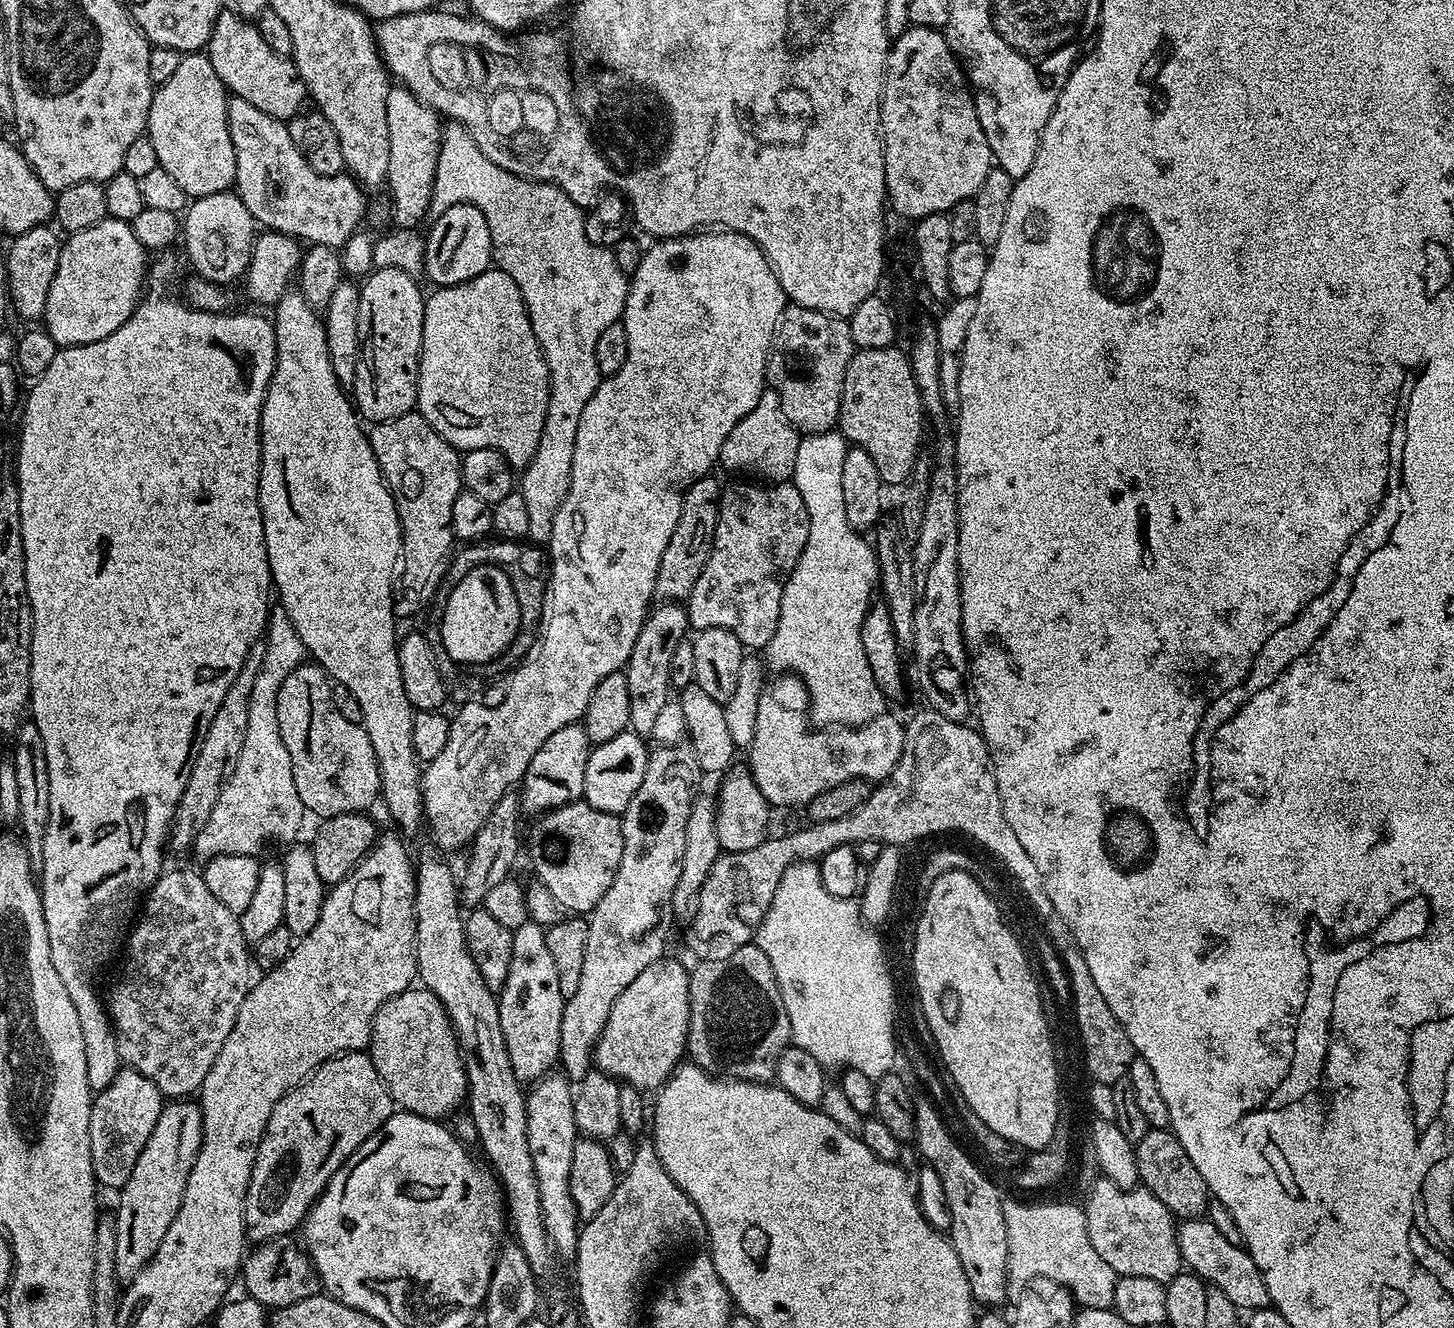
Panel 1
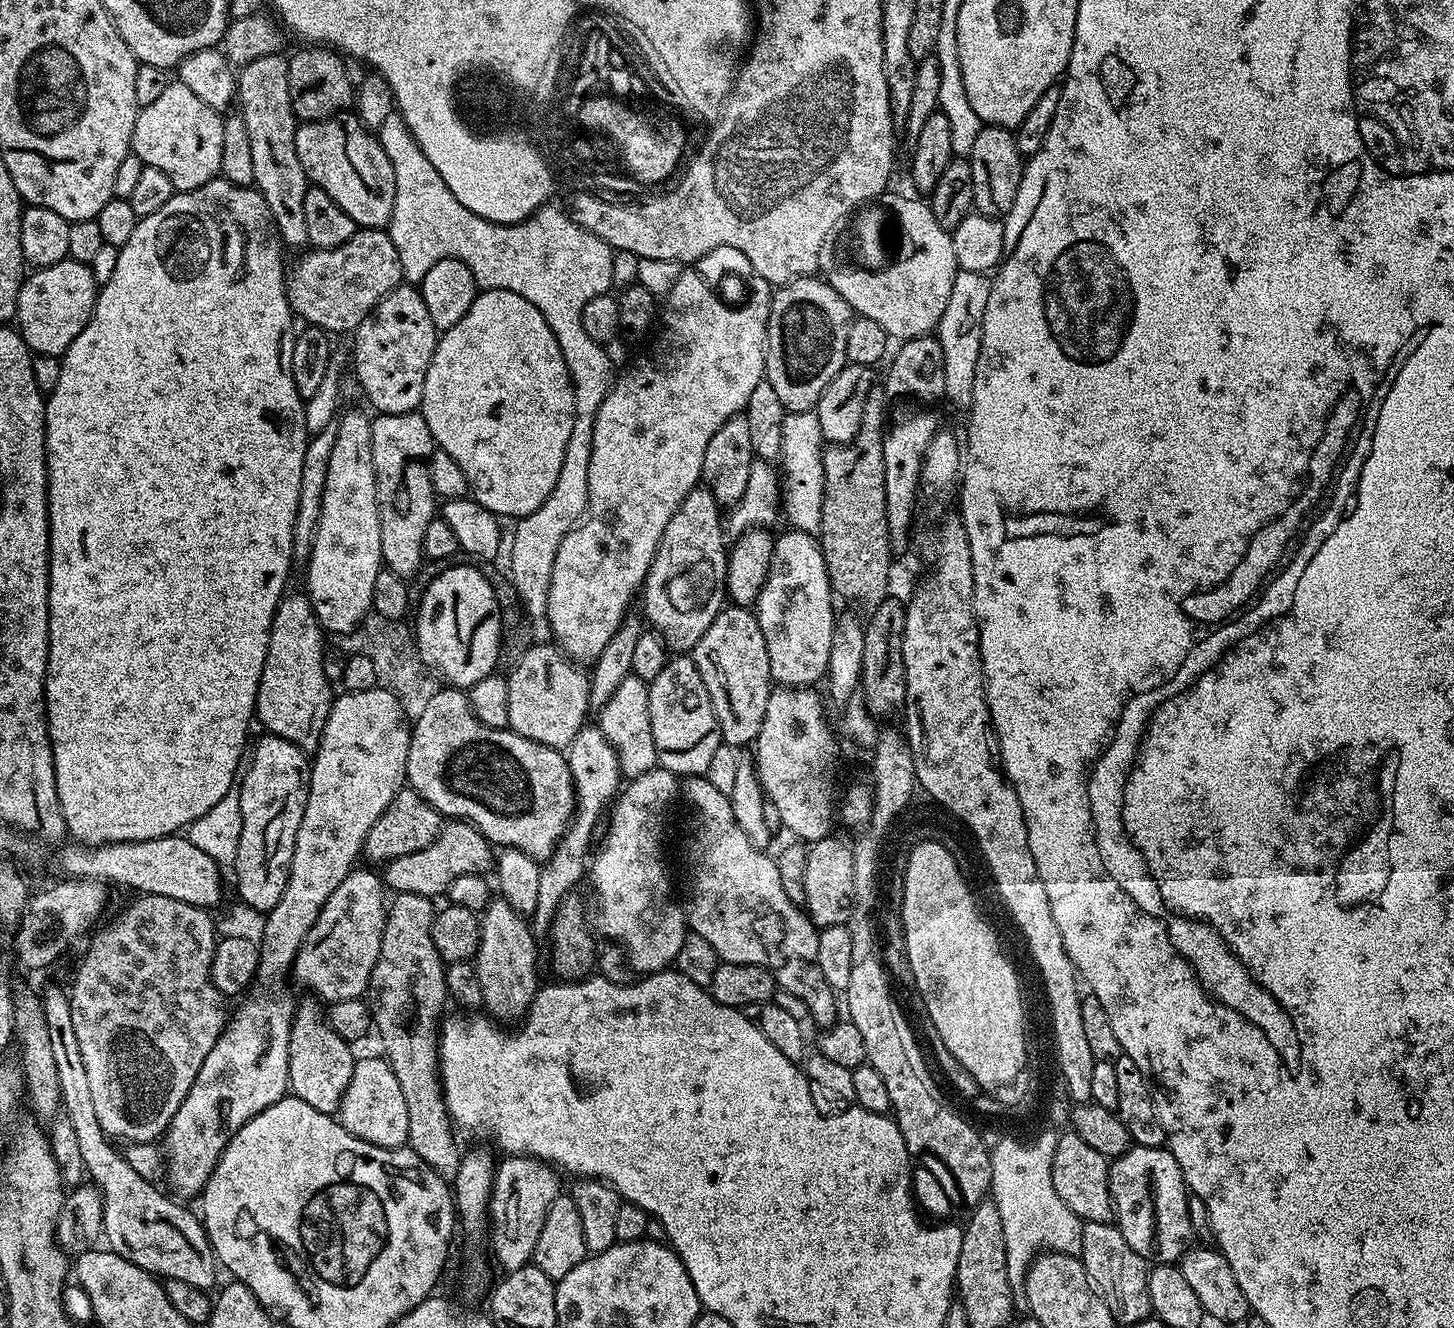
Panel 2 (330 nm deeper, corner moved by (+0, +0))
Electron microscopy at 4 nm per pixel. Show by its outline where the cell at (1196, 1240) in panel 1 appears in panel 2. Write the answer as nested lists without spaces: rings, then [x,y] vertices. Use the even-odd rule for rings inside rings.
[[[1133,1146],[1109,1163],[1108,1185],[1114,1223],[1120,1229],[1122,1238],[1130,1242],[1130,1250],[1153,1265],[1176,1264],[1188,1251],[1194,1237],[1188,1213],[1190,1193],[1174,1154],[1167,1147]]]

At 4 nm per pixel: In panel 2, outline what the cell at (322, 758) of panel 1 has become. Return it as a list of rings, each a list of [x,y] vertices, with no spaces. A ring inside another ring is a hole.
[[[303,591],[291,592],[280,597],[280,605],[276,607],[272,619],[254,716],[268,727],[265,729],[271,735],[286,738],[286,742],[294,742],[294,746],[312,754],[320,746],[326,718],[332,709],[334,691],[324,669],[326,633],[320,627],[307,595]]]

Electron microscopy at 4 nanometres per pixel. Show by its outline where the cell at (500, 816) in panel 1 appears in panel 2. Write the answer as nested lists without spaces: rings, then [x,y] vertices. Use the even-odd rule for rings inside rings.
[[[533,643],[532,647],[526,650],[526,654],[522,654],[522,658],[511,665],[512,673],[507,673],[506,679],[510,690],[510,722],[508,727],[513,732],[517,732],[519,736],[525,736],[534,742],[542,742],[551,748],[567,750],[581,728],[585,727],[587,720],[584,719],[587,718],[588,712],[590,713],[588,703],[590,676],[585,669],[584,672],[580,669],[583,667],[577,661],[560,651],[555,643],[547,643]]]

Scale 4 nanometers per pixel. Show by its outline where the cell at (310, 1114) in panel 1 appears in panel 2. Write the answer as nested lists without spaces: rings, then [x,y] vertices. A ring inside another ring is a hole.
[[[368,1056],[365,1060],[357,1059],[350,1086],[346,1086],[346,1094],[340,1100],[338,1119],[350,1135],[356,1136],[362,1142],[370,1142],[379,1148],[402,1148],[407,1145],[410,1130],[410,1121],[406,1115],[406,1098],[402,1098],[402,1086],[398,1086],[398,1078],[394,1078],[394,1070],[387,1059],[377,1056]]]

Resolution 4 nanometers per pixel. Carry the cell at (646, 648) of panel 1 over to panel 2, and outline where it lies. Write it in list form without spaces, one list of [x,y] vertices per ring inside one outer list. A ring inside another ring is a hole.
[[[703,486],[686,494],[682,506],[674,510],[674,518],[662,530],[658,550],[642,585],[642,616],[673,653],[691,653],[698,638],[710,630],[710,622],[725,607],[728,552],[724,534],[722,509],[714,494]]]

